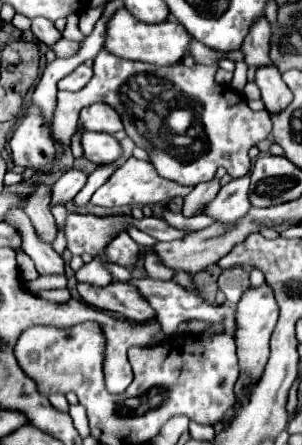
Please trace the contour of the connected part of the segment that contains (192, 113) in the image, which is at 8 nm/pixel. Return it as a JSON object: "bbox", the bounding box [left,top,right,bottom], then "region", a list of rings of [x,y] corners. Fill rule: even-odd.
{"bbox":[54,48,272,186],"region":[[[102,48],[94,58],[94,76],[90,84],[78,92],[58,92],[54,138],[56,142],[70,144],[80,110],[94,102],[106,102],[122,116],[124,130],[136,146],[150,152],[152,164],[162,178],[184,186],[196,186],[200,182],[210,182],[220,166],[232,178],[242,178],[252,166],[248,150],[270,136],[272,120],[266,110],[250,110],[238,92],[226,84],[218,84],[214,80],[216,70],[216,66],[202,64],[188,68],[184,64],[154,66],[130,62]]]}

